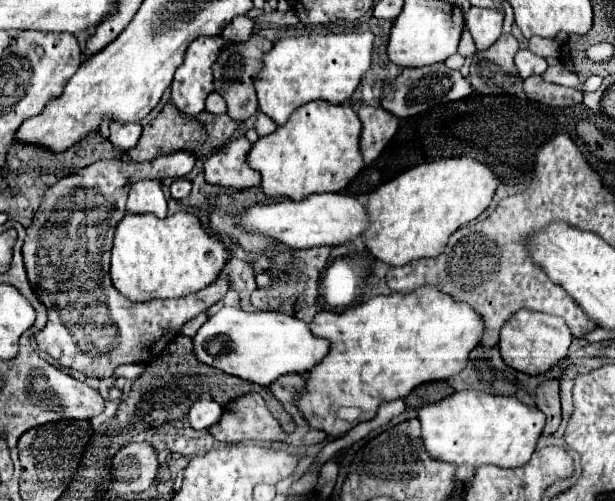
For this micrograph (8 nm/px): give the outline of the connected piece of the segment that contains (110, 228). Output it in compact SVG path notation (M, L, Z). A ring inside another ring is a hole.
M187 151L171 153L167 157L159 157L155 161L137 163L137 161L97 161L75 175L59 179L53 187L43 195L41 207L37 209L31 227L27 229L27 237L23 243L23 261L29 275L29 281L37 293L37 297L45 303L49 311L47 325L35 333L35 341L41 351L49 353L59 365L75 369L85 377L111 377L113 369L123 363L151 363L159 353L159 349L171 343L183 329L183 325L195 319L199 313L207 311L215 305L229 289L229 275L223 271L219 277L207 285L205 289L191 293L187 297L169 299L153 299L147 303L131 303L109 281L109 251L113 245L115 225L123 219L127 191L133 181L141 179L163 179L163 177L185 177L197 163L197 157ZM97 339L107 339L107 351L99 351L95 347Z

